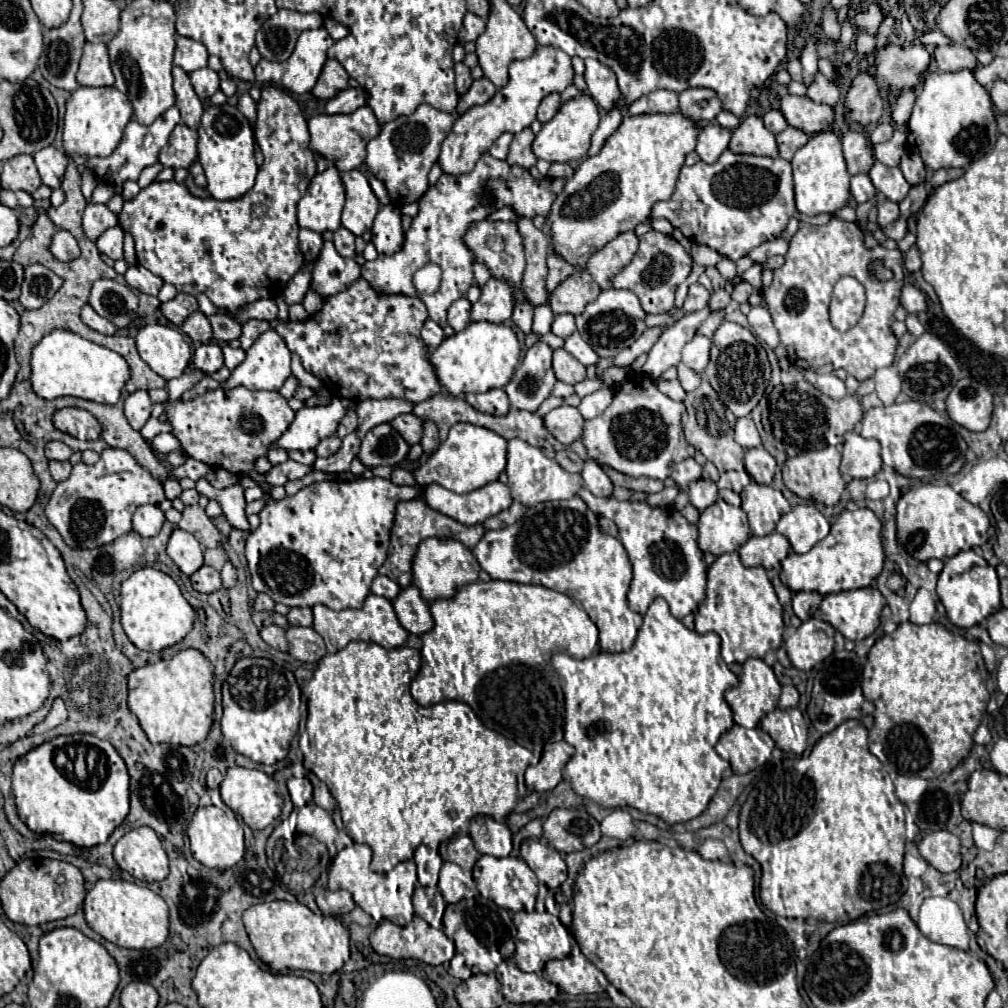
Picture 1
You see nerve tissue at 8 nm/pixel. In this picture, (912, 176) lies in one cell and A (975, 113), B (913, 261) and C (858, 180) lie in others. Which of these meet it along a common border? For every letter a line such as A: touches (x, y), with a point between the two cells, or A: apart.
A: touches (920, 157)
B: apart
C: apart

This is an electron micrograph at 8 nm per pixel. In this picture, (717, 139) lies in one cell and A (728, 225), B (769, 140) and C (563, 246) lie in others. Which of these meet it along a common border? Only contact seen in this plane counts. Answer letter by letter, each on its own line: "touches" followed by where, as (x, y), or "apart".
A: touches (716, 160)
B: touches (730, 139)
C: touches (696, 138)

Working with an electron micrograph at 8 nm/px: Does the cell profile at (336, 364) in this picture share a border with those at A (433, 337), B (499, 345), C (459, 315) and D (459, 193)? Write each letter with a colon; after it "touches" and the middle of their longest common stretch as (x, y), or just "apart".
A: touches (421, 337)
B: touches (434, 370)
C: apart
D: touches (397, 293)

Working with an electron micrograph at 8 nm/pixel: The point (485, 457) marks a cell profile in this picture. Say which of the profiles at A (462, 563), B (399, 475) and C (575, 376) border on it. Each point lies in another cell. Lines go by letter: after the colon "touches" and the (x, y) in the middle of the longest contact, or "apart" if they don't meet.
A: apart
B: touches (414, 478)
C: apart

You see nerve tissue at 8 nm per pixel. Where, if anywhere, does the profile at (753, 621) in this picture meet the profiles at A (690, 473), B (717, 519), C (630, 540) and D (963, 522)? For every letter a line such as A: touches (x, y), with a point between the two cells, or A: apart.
A: apart
B: touches (726, 552)
C: touches (705, 590)
D: apart

